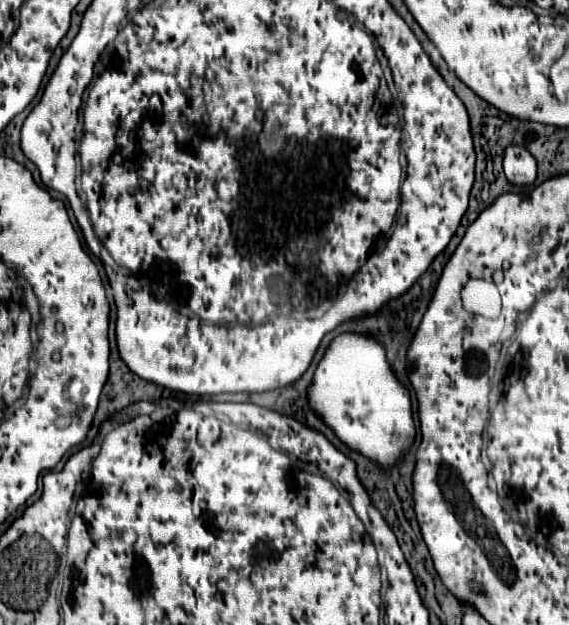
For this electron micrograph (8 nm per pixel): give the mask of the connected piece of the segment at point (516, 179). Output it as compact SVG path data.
M509 145L505 149L503 169L511 185L533 185L537 179L537 163L533 155L519 145Z

